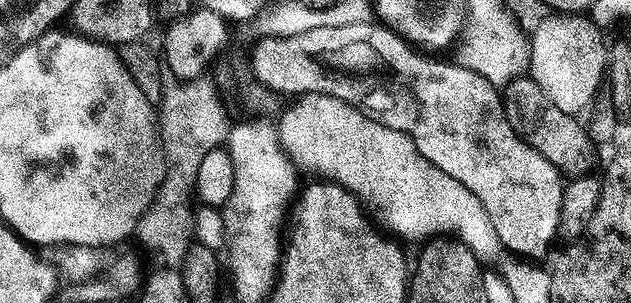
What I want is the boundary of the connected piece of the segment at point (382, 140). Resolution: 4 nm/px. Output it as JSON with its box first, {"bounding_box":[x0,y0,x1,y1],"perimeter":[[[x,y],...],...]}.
{"bounding_box":[277,95,500,261],"perimeter":[[[301,95],[292,103],[295,104],[277,119],[279,140],[283,150],[290,154],[292,163],[296,168],[303,170],[304,167],[305,170],[312,171],[315,174],[312,176],[322,176],[324,180],[351,192],[360,204],[379,214],[378,222],[392,236],[400,240],[419,239],[418,241],[454,237],[466,245],[480,261],[486,260],[486,255],[493,254],[495,250],[500,250],[497,229],[493,229],[493,221],[489,221],[489,213],[485,213],[481,201],[477,201],[477,197],[473,197],[473,193],[469,193],[469,189],[465,189],[461,181],[449,177],[449,173],[437,169],[428,161],[407,135],[382,127],[359,108],[328,95]]]}

